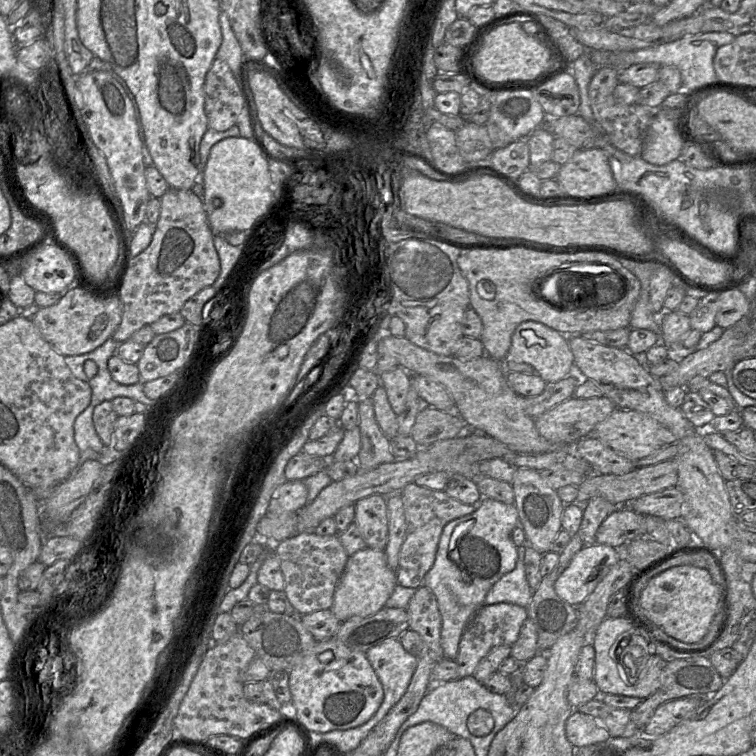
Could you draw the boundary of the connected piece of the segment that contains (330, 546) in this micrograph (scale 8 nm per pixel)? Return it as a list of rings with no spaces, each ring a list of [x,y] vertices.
[[[305,531],[274,545],[285,580],[284,592],[299,615],[330,609],[333,595],[349,556],[337,535],[320,536]]]

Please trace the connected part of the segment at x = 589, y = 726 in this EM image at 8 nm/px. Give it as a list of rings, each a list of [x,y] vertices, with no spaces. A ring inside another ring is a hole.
[[[575,709],[566,721],[566,737],[575,749],[604,742],[611,736],[599,718]]]

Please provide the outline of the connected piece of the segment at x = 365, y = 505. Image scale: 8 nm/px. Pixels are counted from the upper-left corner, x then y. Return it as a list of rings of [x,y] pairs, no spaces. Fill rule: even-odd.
[[[374,494],[355,504],[354,523],[359,528],[368,548],[382,550],[388,540],[387,497]]]

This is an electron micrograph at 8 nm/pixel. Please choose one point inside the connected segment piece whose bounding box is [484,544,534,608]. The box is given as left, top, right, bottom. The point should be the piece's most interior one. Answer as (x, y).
(512, 587)

